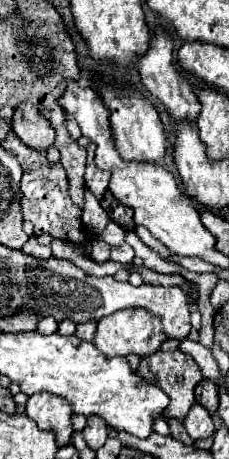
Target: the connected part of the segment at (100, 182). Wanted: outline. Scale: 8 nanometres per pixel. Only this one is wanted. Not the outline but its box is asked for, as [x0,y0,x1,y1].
[85,143,111,199]

